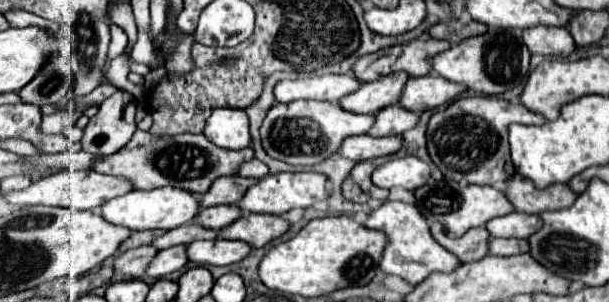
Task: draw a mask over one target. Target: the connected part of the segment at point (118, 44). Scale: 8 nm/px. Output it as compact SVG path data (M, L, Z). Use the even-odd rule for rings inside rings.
M111 25L111 43L109 43L109 55L107 55L107 65L111 63L111 59L115 59L119 53L123 53L127 47L127 35L125 31L121 31L121 27Z

